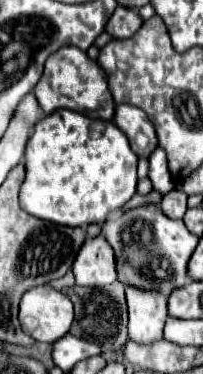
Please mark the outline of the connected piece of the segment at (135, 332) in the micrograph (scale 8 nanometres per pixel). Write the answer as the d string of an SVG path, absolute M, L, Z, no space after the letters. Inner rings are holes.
M125 285L125 295L129 305L129 339L137 343L161 339L167 319L167 297L145 293L145 289L133 289L131 285Z

